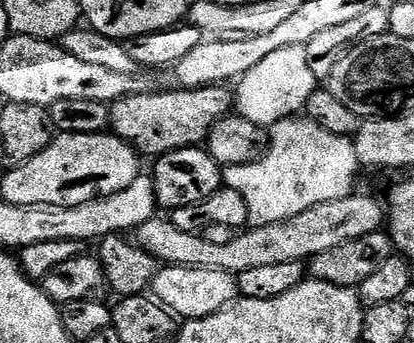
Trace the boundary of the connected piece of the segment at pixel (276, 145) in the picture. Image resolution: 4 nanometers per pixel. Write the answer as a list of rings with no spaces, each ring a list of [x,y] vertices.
[[[306,116],[286,118],[269,128],[269,141],[263,157],[256,162],[228,166],[223,170],[223,180],[228,190],[241,192],[245,196],[245,204],[249,208],[251,226],[277,224],[277,220],[289,220],[297,216],[297,212],[305,212],[305,208],[313,208],[313,204],[325,204],[329,200],[341,200],[349,196],[355,189],[355,177],[361,173],[357,160],[354,141],[348,135],[325,132],[316,122]]]

